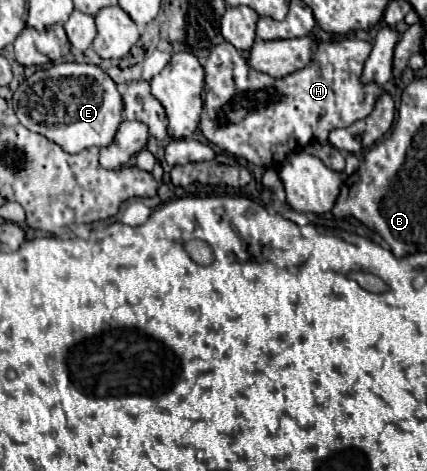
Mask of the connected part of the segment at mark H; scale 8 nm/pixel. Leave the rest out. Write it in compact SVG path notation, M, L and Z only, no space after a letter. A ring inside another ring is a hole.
M357 38L321 42L317 46L317 54L315 54L317 60L311 66L297 70L295 74L289 74L287 78L267 78L267 74L259 74L257 70L251 70L251 66L247 66L247 60L235 50L235 46L231 46L229 42L221 42L211 50L211 54L203 66L205 68L205 90L203 90L203 112L201 112L199 128L211 144L219 146L229 156L243 158L251 164L265 166L265 168L279 166L279 162L283 162L283 158L287 154L305 148L313 140L325 142L327 134L333 128L349 126L351 122L371 114L371 110L373 110L379 94L383 94L383 90L375 82L371 82L367 86L363 86L359 82L363 62L367 60L369 52L371 52L371 44L365 40L357 40ZM211 88L231 88L231 102L229 102L227 92L219 92L219 90L211 90Z

